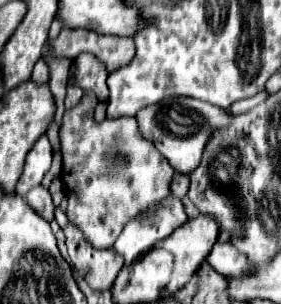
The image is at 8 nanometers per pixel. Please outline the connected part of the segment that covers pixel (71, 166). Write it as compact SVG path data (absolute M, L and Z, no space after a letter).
M85 91L79 105L67 109L63 115L59 129L63 153L61 177L67 189L69 223L75 223L93 247L111 249L125 223L171 195L175 169L155 151L151 141L139 135L135 117L105 117L99 123L95 119L97 103L95 93Z

